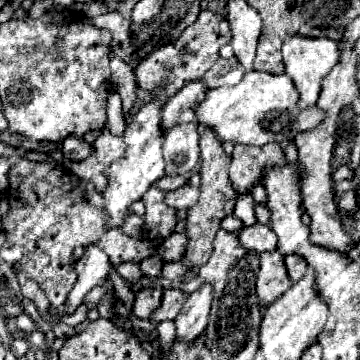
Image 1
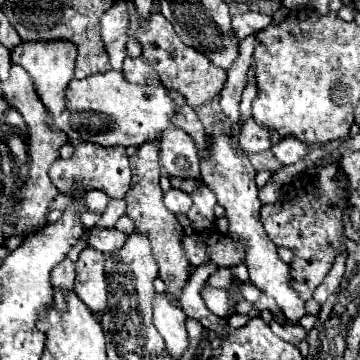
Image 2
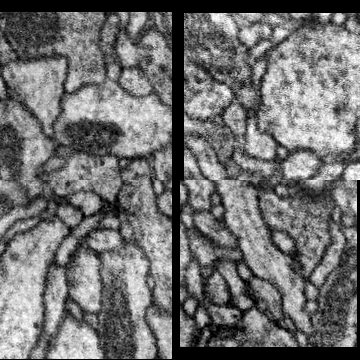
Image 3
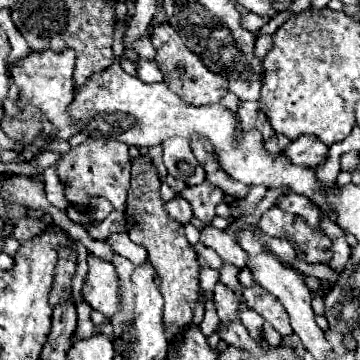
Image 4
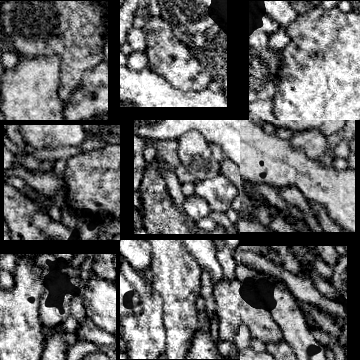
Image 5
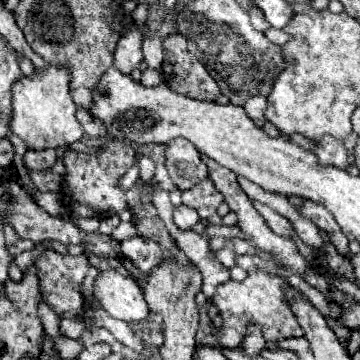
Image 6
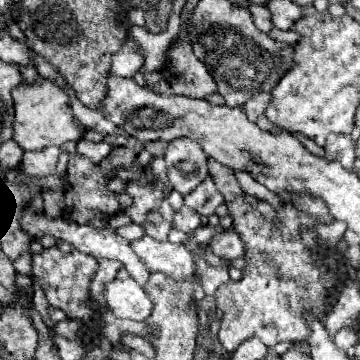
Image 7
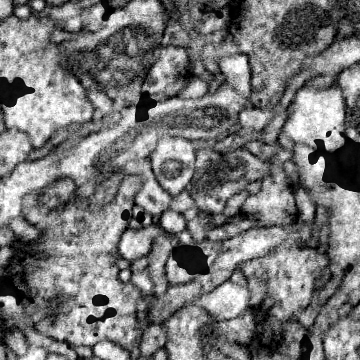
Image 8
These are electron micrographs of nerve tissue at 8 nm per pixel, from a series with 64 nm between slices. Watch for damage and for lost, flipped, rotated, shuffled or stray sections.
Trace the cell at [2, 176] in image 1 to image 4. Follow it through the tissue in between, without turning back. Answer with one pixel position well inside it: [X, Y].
[349, 162]

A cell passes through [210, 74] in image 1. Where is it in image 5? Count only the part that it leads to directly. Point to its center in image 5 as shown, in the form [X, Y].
[136, 60]

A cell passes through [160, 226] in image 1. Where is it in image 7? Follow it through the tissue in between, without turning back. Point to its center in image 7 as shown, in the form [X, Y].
[205, 199]

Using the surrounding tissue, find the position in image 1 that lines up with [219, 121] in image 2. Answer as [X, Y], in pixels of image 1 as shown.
[140, 121]

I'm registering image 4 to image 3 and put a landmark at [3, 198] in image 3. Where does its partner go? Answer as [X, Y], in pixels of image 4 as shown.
[12, 199]

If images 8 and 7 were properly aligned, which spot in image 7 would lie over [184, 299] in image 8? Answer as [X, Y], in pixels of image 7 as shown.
[175, 299]

